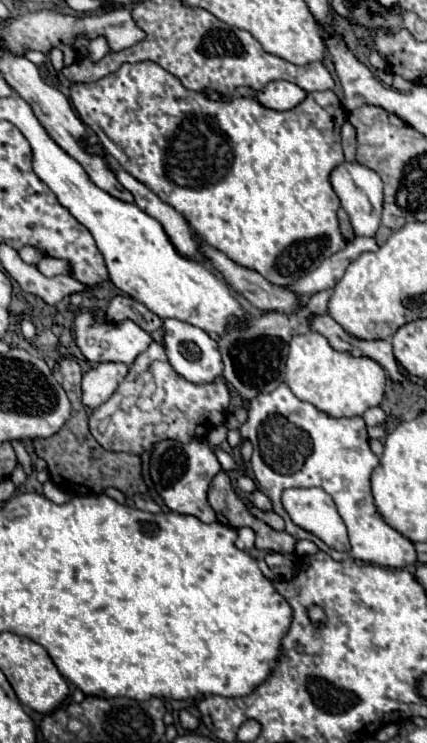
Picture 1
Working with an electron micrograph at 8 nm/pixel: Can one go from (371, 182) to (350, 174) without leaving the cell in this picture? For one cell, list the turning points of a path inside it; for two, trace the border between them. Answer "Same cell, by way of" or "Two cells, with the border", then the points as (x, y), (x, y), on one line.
Same cell, by way of (361, 177)

